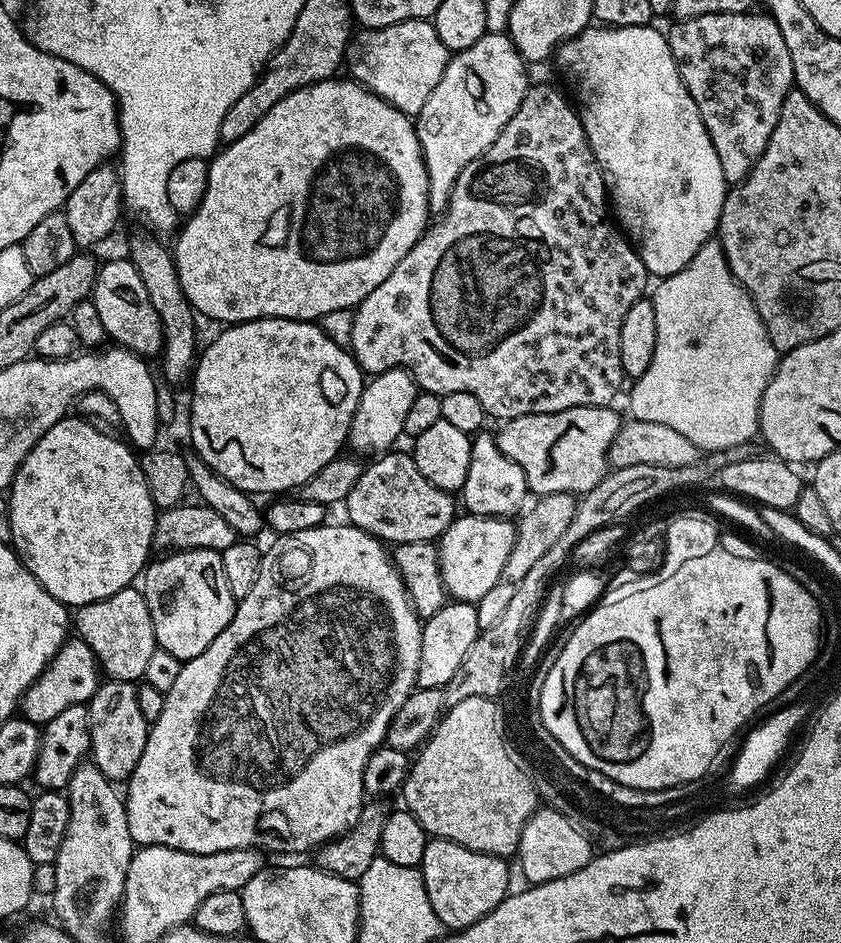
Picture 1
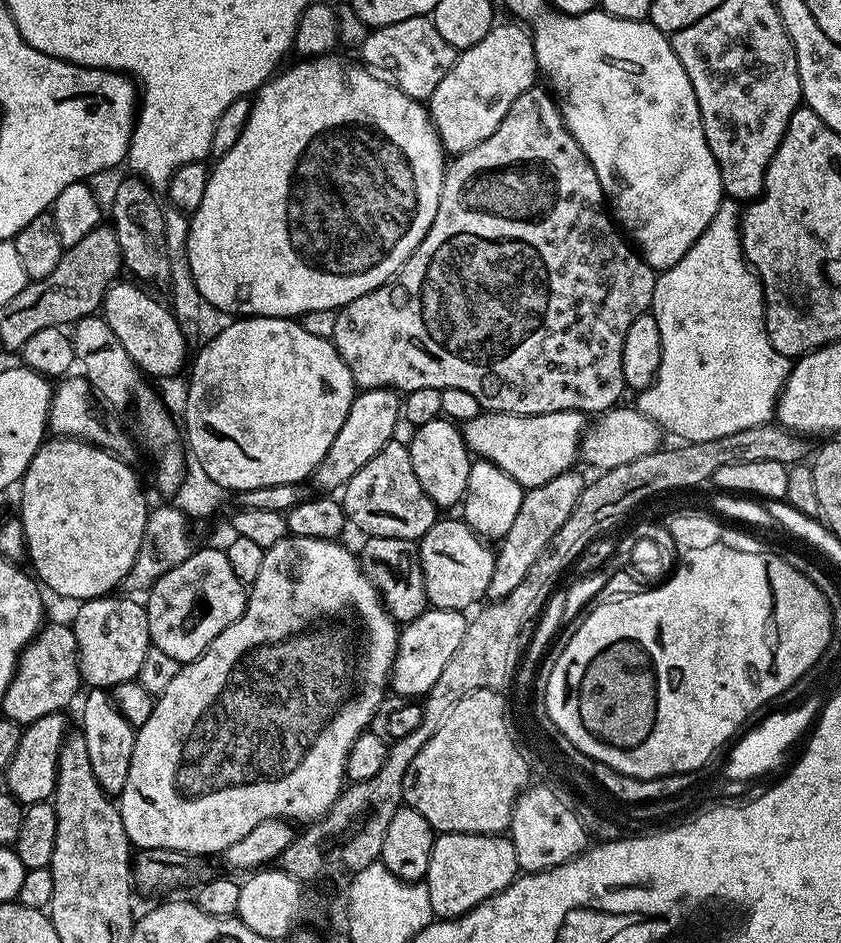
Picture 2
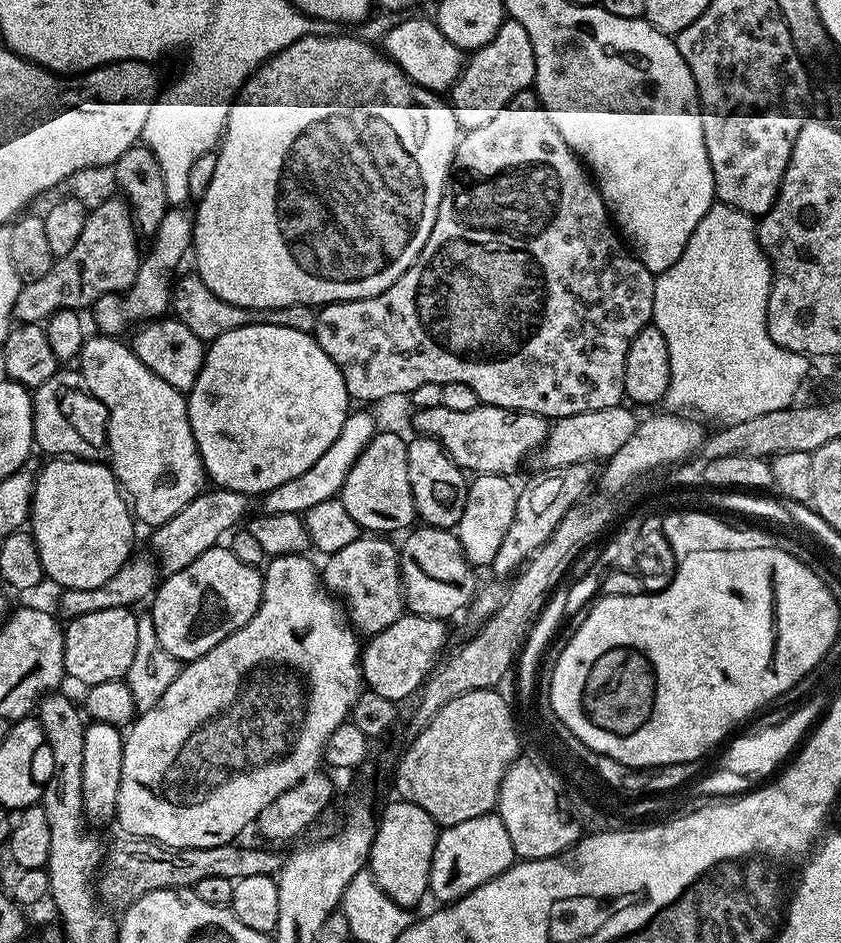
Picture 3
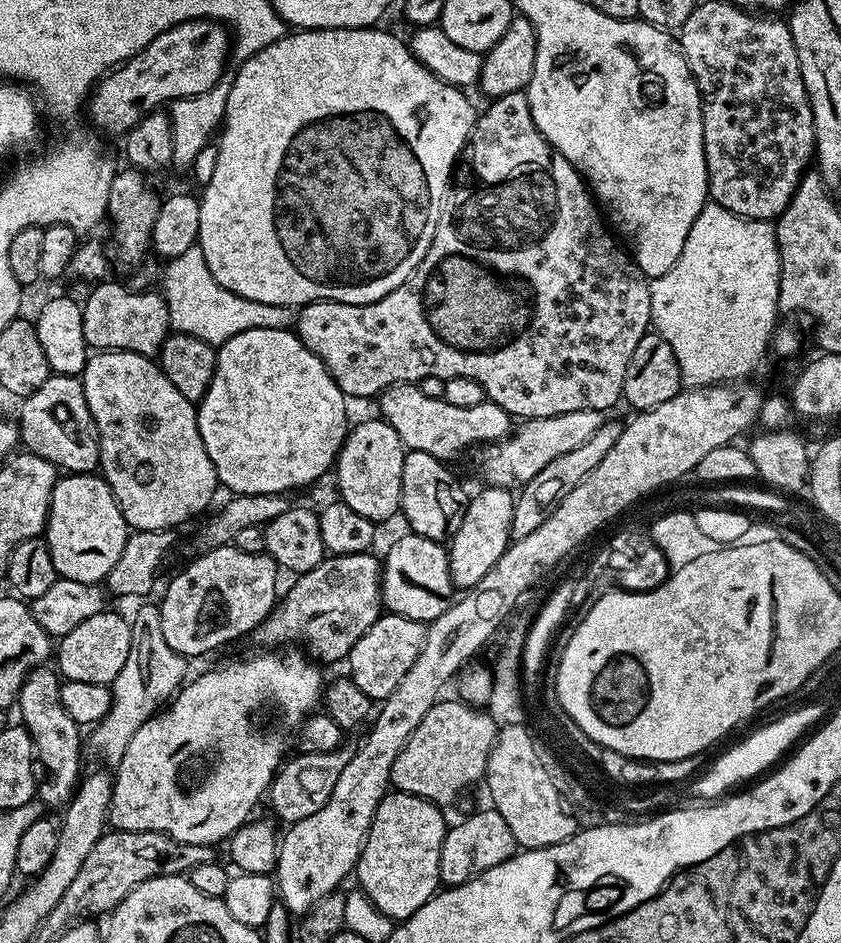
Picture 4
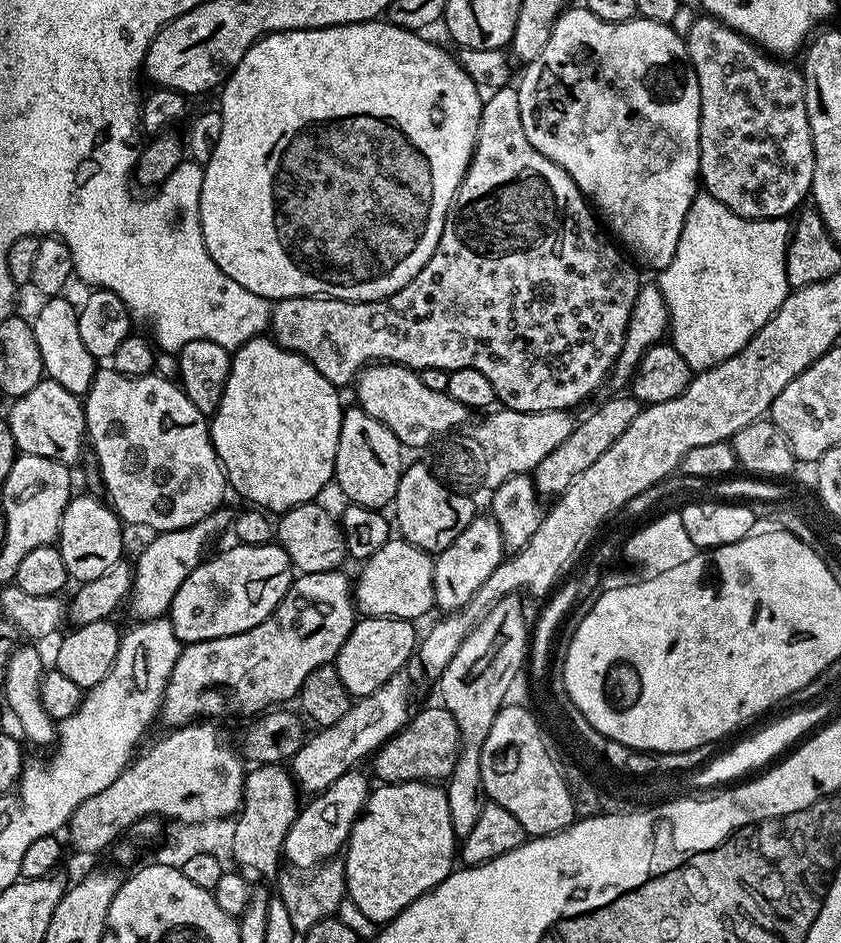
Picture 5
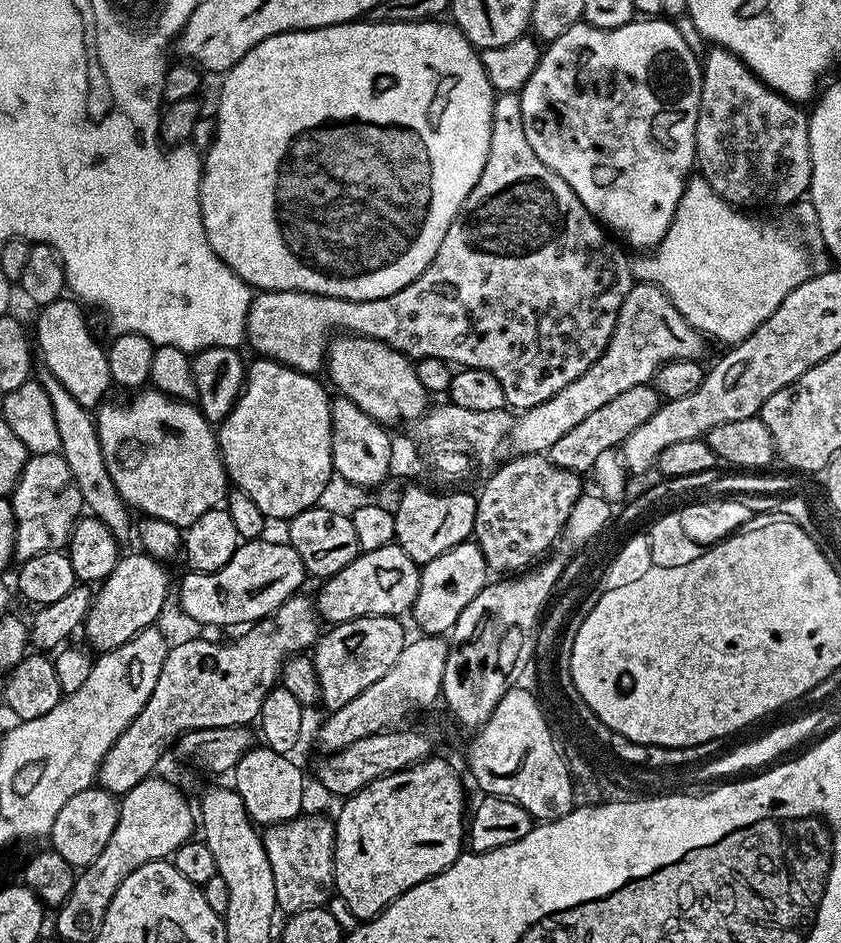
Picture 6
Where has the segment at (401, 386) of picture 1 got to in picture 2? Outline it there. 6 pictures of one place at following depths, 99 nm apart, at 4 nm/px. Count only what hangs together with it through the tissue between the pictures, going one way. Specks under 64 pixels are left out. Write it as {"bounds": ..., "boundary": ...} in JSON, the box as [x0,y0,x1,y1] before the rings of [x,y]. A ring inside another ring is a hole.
{"bounds":[310,388,402,494],"boundary":[[[366,388],[357,391],[356,397],[352,399],[350,410],[346,414],[346,422],[342,422],[342,430],[338,430],[334,437],[334,443],[326,458],[312,473],[310,480],[313,485],[317,484],[319,491],[324,494],[332,494],[343,489],[345,484],[382,450],[397,435],[396,423],[402,420],[402,396],[399,391],[391,388]]]}

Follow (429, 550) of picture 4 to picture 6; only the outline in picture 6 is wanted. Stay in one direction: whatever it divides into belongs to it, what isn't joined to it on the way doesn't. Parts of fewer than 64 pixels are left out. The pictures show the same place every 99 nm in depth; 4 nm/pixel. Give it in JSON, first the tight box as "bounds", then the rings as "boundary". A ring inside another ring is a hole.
{"bounds":[314,542,421,625],"boundary":[[[395,542],[382,546],[382,550],[361,552],[359,556],[354,558],[354,562],[350,562],[350,566],[338,570],[338,574],[327,577],[321,583],[324,585],[321,586],[320,593],[315,593],[314,596],[316,611],[320,613],[321,621],[327,622],[329,625],[350,622],[354,618],[362,618],[363,616],[403,617],[403,612],[405,614],[411,613],[412,604],[418,598],[420,569],[421,565],[414,563],[410,554],[406,554],[406,550],[402,550]]]}

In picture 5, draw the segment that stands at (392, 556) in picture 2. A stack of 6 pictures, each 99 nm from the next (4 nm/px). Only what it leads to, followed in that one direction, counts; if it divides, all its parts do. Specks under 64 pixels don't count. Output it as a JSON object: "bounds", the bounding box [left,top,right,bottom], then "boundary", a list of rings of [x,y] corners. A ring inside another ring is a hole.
{"bounds":[159,570,358,729],"boundary":[[[344,570],[334,572],[306,572],[297,575],[289,586],[288,592],[282,598],[282,602],[278,602],[278,606],[263,620],[258,622],[258,626],[254,626],[250,630],[246,630],[242,634],[230,634],[226,638],[210,638],[202,642],[194,642],[193,644],[185,644],[178,654],[178,662],[174,662],[174,670],[168,679],[168,685],[164,691],[164,703],[160,706],[159,715],[164,716],[164,720],[168,723],[169,729],[183,728],[184,725],[199,721],[201,718],[216,718],[212,716],[232,716],[235,712],[252,712],[251,714],[260,714],[265,710],[271,709],[273,706],[280,706],[283,700],[288,700],[299,693],[302,682],[306,678],[306,674],[310,674],[314,670],[318,670],[318,666],[323,664],[331,664],[336,659],[338,650],[342,650],[342,642],[346,642],[346,638],[350,634],[350,630],[356,624],[358,619],[357,609],[354,607],[354,584]]]}

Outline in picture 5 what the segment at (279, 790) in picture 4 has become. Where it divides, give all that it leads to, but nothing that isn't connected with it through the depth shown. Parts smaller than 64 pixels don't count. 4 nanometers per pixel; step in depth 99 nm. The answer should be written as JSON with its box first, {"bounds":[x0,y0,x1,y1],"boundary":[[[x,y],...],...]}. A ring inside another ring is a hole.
{"bounds":[290,674,410,793],"boundary":[[[404,674],[391,676],[374,694],[361,696],[334,722],[334,726],[312,733],[290,761],[290,773],[301,793],[324,792],[342,774],[353,771],[359,760],[367,761],[377,748],[383,746],[396,732],[403,730],[410,719],[408,708],[408,680]]]}

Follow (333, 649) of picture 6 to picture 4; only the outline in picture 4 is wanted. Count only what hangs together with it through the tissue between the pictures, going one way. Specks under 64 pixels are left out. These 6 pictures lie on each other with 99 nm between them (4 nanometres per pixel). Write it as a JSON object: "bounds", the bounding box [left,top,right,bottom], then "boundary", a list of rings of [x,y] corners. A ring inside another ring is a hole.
{"bounds":[346,614,425,702],"boundary":[[[381,614],[378,622],[354,642],[354,646],[346,657],[347,675],[356,683],[358,690],[366,694],[374,702],[383,702],[390,694],[394,694],[394,686],[402,682],[402,677],[410,666],[414,666],[414,658],[418,658],[418,650],[424,645],[425,625],[418,620],[405,616]]]}

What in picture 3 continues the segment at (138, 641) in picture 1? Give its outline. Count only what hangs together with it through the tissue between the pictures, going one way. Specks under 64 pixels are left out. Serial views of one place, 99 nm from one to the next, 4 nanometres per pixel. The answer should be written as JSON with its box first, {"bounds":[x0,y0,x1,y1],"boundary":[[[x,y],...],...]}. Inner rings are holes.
{"bounds":[64,608,138,686],"boundary":[[[115,608],[114,610],[94,610],[94,614],[73,616],[64,628],[64,671],[83,686],[98,682],[123,680],[134,662],[134,650],[138,650],[138,616],[132,608]]]}

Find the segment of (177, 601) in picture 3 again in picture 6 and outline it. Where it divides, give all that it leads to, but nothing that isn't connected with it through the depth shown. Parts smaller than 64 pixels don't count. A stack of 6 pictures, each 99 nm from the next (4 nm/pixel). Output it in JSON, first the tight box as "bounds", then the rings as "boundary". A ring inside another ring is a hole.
{"bounds":[180,538,306,628],"boundary":[[[269,538],[245,540],[239,545],[236,553],[221,569],[213,573],[185,571],[180,580],[180,608],[196,624],[209,624],[212,628],[228,628],[231,624],[251,626],[257,620],[272,615],[290,597],[297,595],[306,581],[306,573],[302,566],[302,558],[298,558],[298,550],[294,550],[286,542],[275,544]]]}

